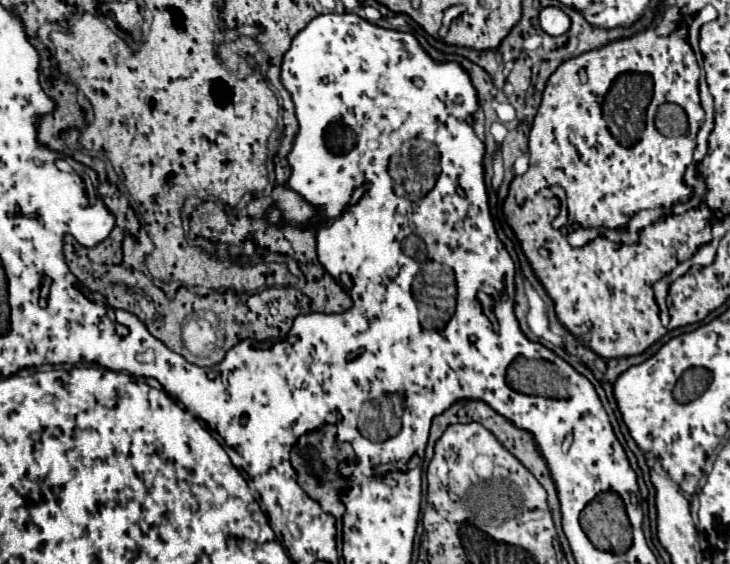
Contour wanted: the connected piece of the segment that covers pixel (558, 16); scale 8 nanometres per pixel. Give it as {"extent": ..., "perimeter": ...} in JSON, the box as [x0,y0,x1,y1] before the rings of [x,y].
{"extent":[538,7,570,35],"perimeter":[[[546,7],[546,9],[542,9],[540,15],[538,15],[538,19],[540,19],[542,31],[546,31],[548,35],[562,35],[570,27],[568,15],[562,9],[558,9],[558,7]]]}

